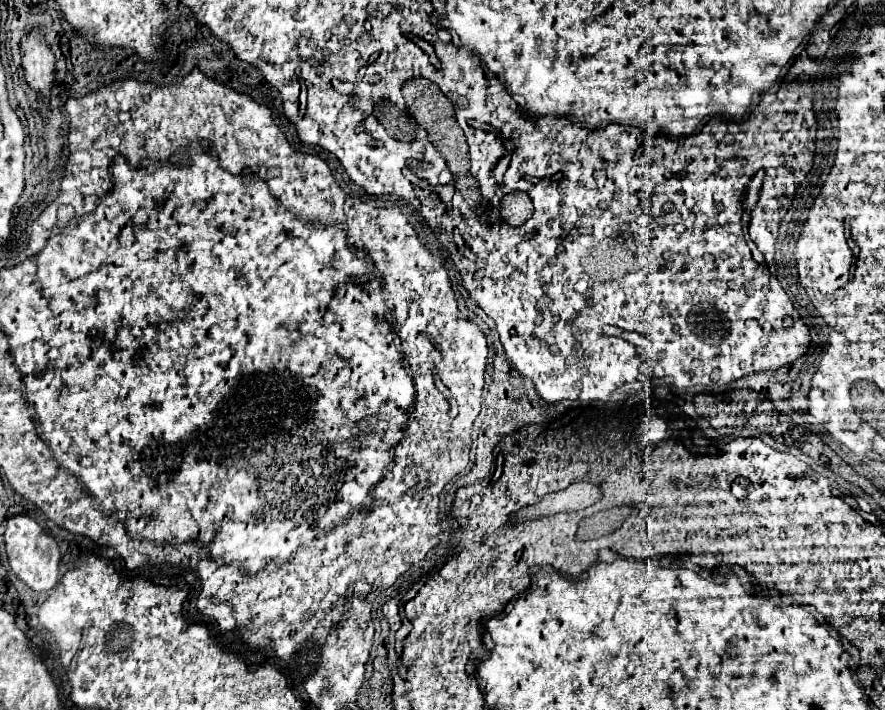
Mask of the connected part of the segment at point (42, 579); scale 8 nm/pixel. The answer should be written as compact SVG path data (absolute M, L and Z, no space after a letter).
M15 515L7 521L5 529L5 547L7 547L7 559L13 569L13 573L33 591L49 591L59 581L59 547L53 537L45 535L39 523L25 515Z

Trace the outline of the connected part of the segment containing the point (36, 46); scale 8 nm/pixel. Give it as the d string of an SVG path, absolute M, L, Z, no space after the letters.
M31 31L21 41L23 51L23 69L25 69L25 81L31 89L39 91L43 99L49 99L49 91L53 85L53 53L47 47L41 31Z

